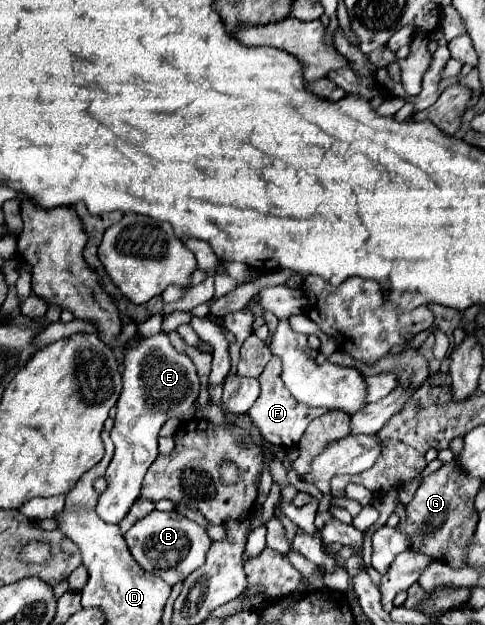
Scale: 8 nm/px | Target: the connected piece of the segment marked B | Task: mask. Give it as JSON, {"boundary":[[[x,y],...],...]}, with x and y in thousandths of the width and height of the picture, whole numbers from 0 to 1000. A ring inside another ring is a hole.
{"boundary":[[[315,816],[311,822],[274,838],[274,845],[258,854],[258,864],[278,899],[295,912],[336,925],[348,938],[377,931],[402,909],[410,909],[423,899],[423,883],[435,874],[435,861],[427,858],[423,845],[394,835],[390,829],[373,826],[361,816],[357,819]]]}

